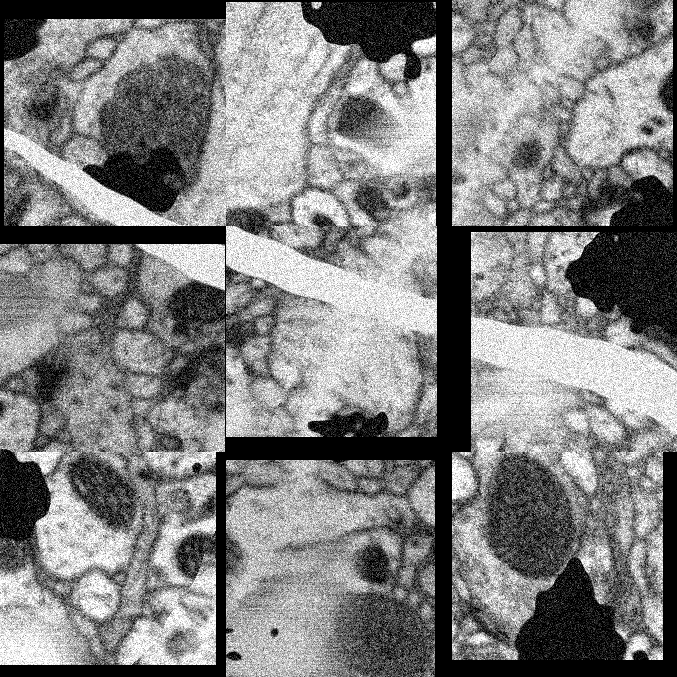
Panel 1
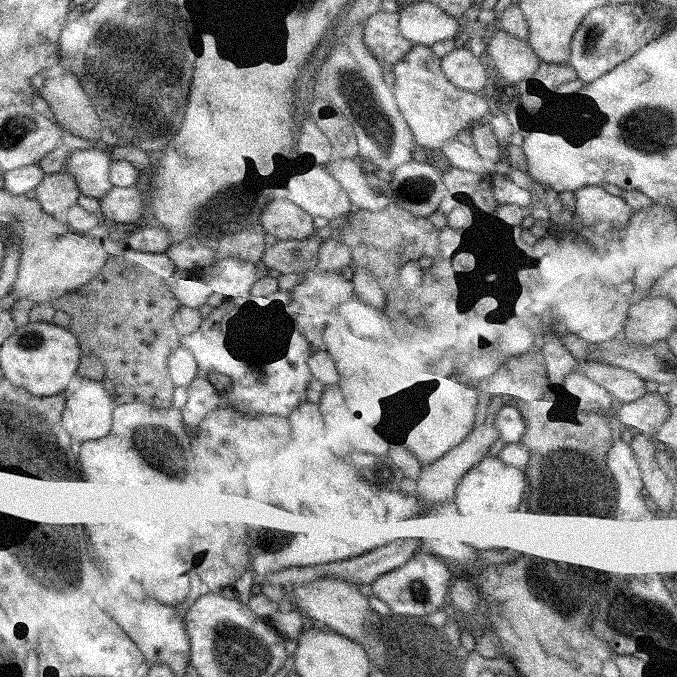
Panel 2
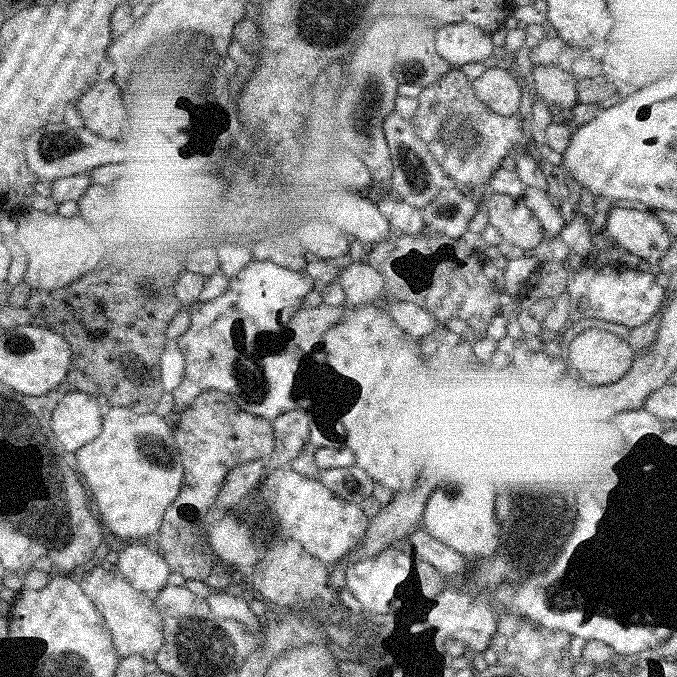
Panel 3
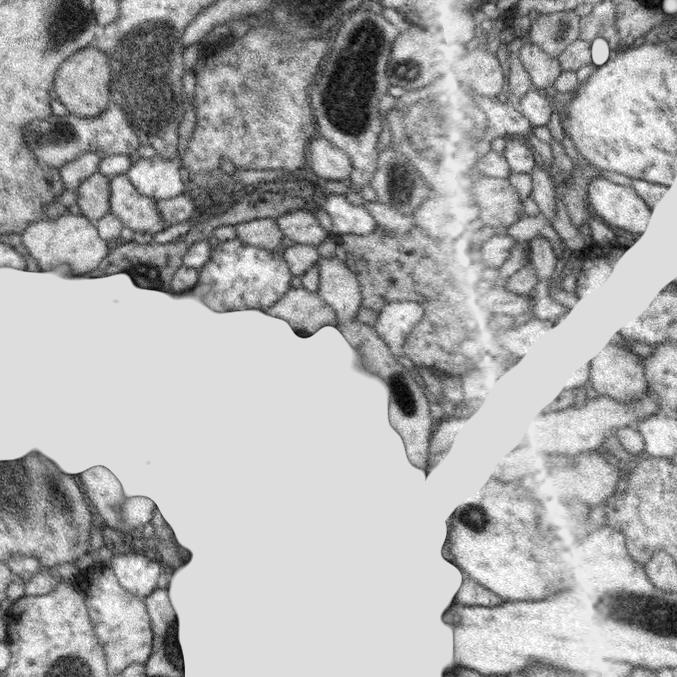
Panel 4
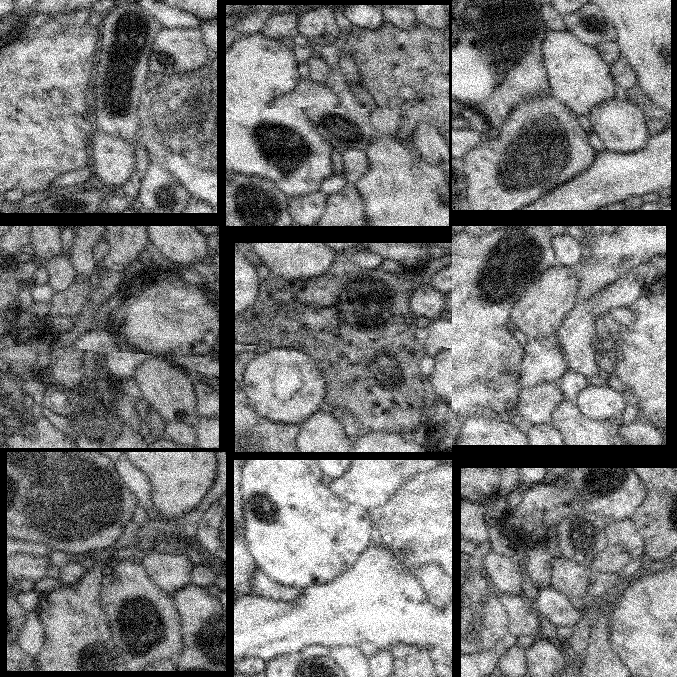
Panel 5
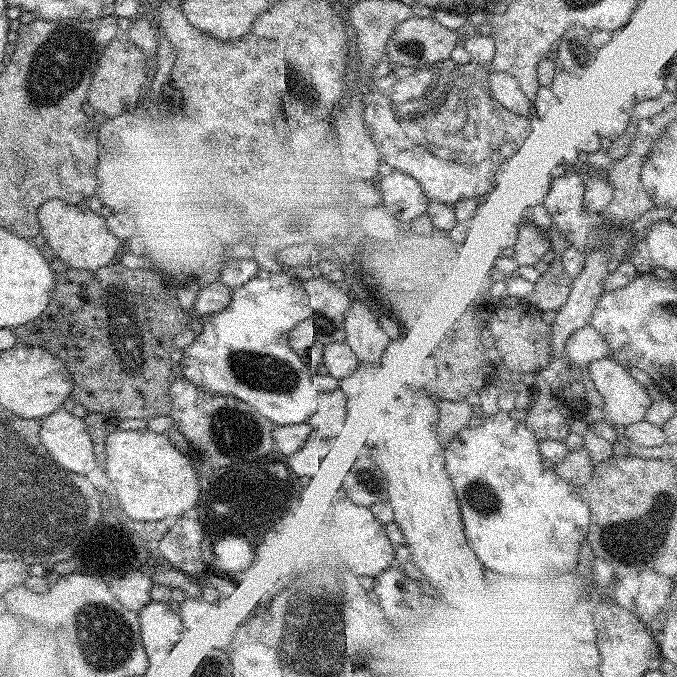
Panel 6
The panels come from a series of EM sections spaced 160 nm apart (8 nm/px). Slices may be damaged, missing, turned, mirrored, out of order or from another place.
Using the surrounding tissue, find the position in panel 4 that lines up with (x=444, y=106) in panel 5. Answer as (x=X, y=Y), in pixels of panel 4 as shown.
(x=448, y=322)

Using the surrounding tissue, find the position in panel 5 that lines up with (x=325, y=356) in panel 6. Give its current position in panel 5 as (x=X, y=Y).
(x=351, y=162)

